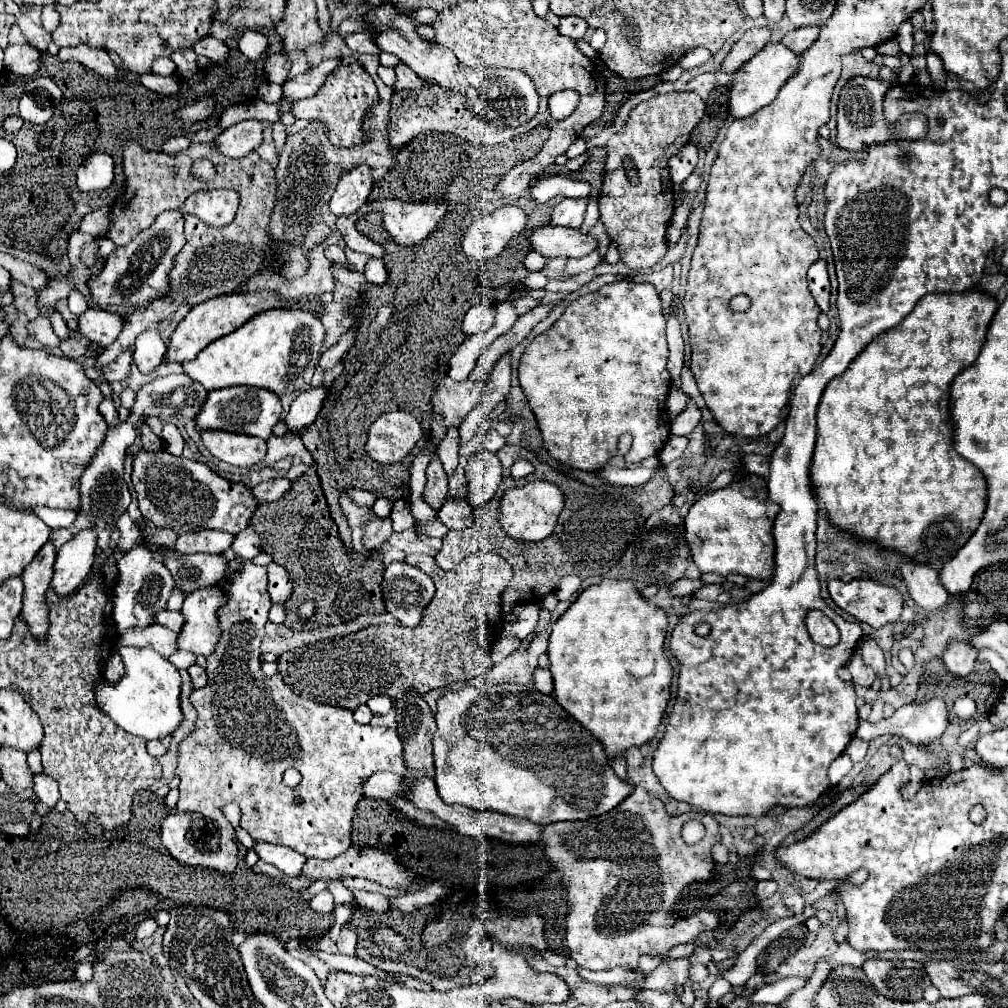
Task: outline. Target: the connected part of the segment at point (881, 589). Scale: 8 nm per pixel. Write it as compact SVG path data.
M834 578L828 580L828 592L842 610L872 628L898 622L902 614L902 594L896 588L874 580L842 582Z

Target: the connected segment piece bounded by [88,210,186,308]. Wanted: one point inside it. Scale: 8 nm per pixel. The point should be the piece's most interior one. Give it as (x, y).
(137, 274)

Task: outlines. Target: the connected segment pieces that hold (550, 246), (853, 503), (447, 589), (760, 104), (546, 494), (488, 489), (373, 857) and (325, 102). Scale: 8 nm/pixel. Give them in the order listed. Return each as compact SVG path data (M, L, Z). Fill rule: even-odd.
M544 226L530 234L530 242L534 250L544 256L566 256L566 258L582 258L594 250L598 250L598 240L592 234L582 234L574 228L558 228Z
M970 290L966 294L926 294L926 298L922 298L922 302L918 302L918 306L914 306L914 310L894 330L874 338L874 342L870 342L870 346L866 346L866 350L858 354L858 358L854 358L854 362L848 366L844 374L828 382L818 406L818 430L816 430L816 448L810 466L810 482L816 500L826 506L828 522L836 526L838 532L850 534L860 542L876 544L878 548L892 548L892 552L916 558L916 562L920 564L934 564L934 566L948 562L968 542L970 534L974 534L974 530L978 528L984 516L986 480L982 472L978 472L974 464L958 456L952 446L948 400L950 400L952 380L978 358L978 352L986 340L986 330L994 312L996 312L996 300L976 290Z
M410 554L406 556L406 562L426 572L436 584L436 594L430 606L424 610L420 624L416 628L406 628L402 624L368 626L354 634L346 634L338 638L324 638L310 646L302 646L298 650L288 650L280 654L278 674L282 674L286 686L290 686L294 694L306 700L314 700L318 704L330 704L330 706L356 710L360 704L366 704L370 696L376 696L376 694L390 694L392 700L398 700L410 688L414 688L418 694L426 694L432 688L450 686L452 682L472 680L476 676L486 674L486 670L490 670L490 664L492 664L490 644L496 640L498 632L502 630L500 596L506 590L508 582L512 580L510 564L498 554L486 554L484 560L476 560L472 564L462 562L454 570L442 570L436 564L436 560L428 554ZM476 638L486 638L488 648L482 648Z
M766 44L754 58L744 62L734 74L732 84L728 88L728 114L732 118L746 118L756 110L768 106L776 98L780 86L796 72L796 68L798 54L788 50L784 44Z
M536 480L524 486L510 488L502 494L500 508L498 508L500 510L498 522L502 530L512 538L518 538L522 542L540 542L542 538L548 538L552 534L562 506L564 506L562 490L554 483Z
M488 450L472 454L466 464L466 486L468 486L466 500L468 500L468 504L472 508L486 504L494 496L500 480L502 480L502 466L500 466L496 454L492 454Z
M352 844L344 854L336 856L332 860L320 860L320 858L318 860L316 858L306 860L300 876L308 878L312 882L316 882L316 880L336 880L336 878L342 878L342 876L360 876L360 878L376 882L384 888L410 886L410 882L414 880L414 874L406 872L390 852L384 852L384 850L378 850L378 848L360 848L356 844Z
M354 62L350 66L342 66L338 70L334 70L326 84L316 92L316 96L300 100L294 104L294 116L302 118L302 120L316 120L320 118L324 122L324 126L328 128L328 136L330 142L334 146L354 146L362 142L362 120L368 112L368 108L378 100L378 92L376 92L376 84L372 82L370 74L364 70L362 64Z

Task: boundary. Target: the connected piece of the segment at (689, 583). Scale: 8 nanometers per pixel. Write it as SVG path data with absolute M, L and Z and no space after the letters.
M678 580L670 586L670 596L672 598L684 598L684 596L690 596L696 588L700 588L702 582L700 580Z

